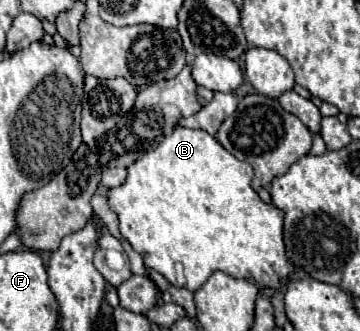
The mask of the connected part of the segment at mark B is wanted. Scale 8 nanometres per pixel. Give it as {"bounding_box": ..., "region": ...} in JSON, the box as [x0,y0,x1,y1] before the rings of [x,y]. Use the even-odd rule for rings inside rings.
{"bounding_box":[107,126,293,292],"region":[[[175,126],[169,136],[127,168],[127,180],[117,188],[109,188],[107,200],[119,218],[121,236],[143,256],[145,268],[163,274],[174,286],[195,292],[211,272],[221,270],[235,278],[247,278],[257,288],[277,288],[279,280],[289,278],[293,272],[285,258],[283,212],[261,202],[251,188],[251,180],[253,168],[231,156],[211,134]]]}

